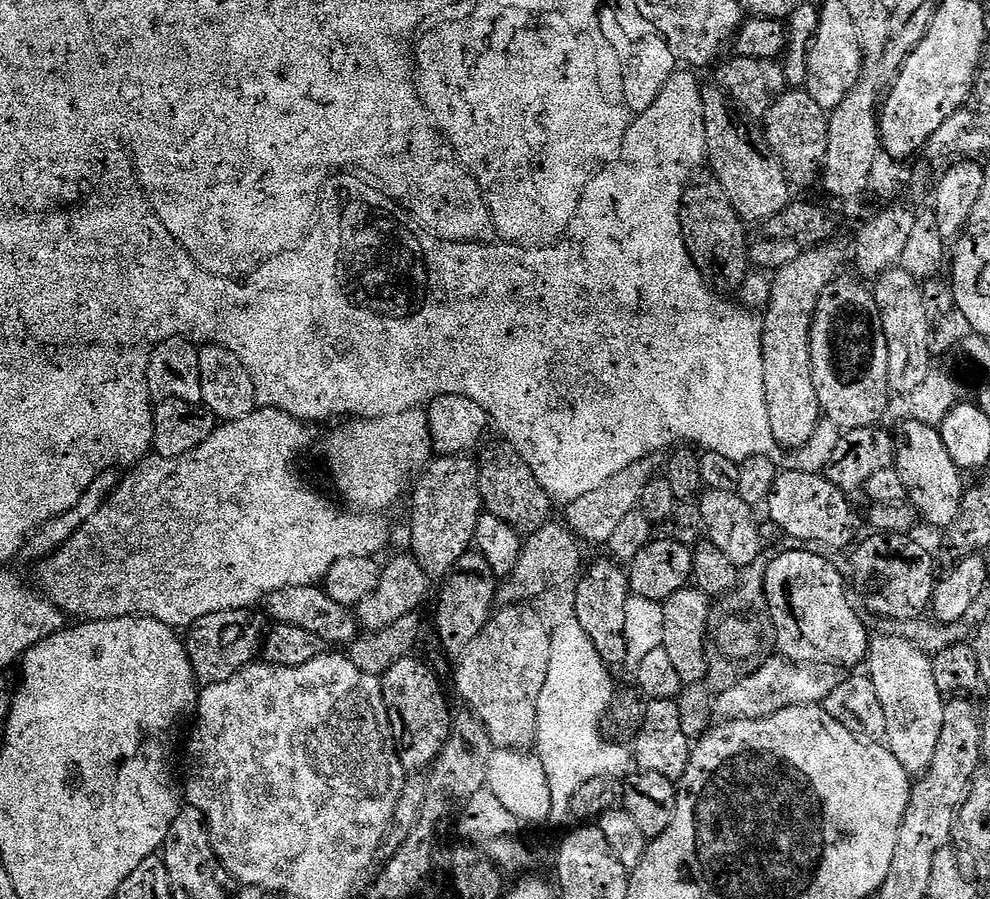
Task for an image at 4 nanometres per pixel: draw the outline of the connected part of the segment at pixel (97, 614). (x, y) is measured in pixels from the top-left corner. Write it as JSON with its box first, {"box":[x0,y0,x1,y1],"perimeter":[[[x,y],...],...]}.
{"box":[42,407,336,630],"perimeter":[[[261,407],[259,410],[251,412],[249,416],[242,417],[241,420],[230,420],[221,423],[214,429],[213,433],[210,434],[210,438],[208,438],[206,442],[202,442],[197,449],[190,450],[188,454],[182,454],[182,456],[178,458],[166,458],[152,454],[147,458],[141,459],[139,463],[129,471],[133,472],[130,473],[128,477],[125,475],[123,479],[119,481],[115,499],[112,499],[111,503],[108,503],[107,507],[105,507],[103,511],[100,511],[99,515],[96,515],[95,519],[92,519],[91,523],[88,523],[83,531],[79,532],[79,535],[72,540],[71,544],[68,544],[68,547],[64,548],[63,553],[59,555],[58,558],[52,559],[51,562],[43,567],[42,571],[44,571],[44,577],[48,579],[48,584],[52,584],[52,592],[56,592],[56,602],[58,602],[58,606],[62,606],[62,610],[69,617],[80,616],[76,618],[87,618],[89,621],[118,620],[121,617],[151,617],[153,620],[157,620],[173,630],[181,630],[180,628],[188,630],[191,629],[193,624],[196,624],[202,618],[206,618],[206,614],[218,614],[219,612],[235,613],[237,610],[248,610],[246,608],[250,607],[251,604],[256,604],[258,602],[260,604],[261,602],[266,601],[268,596],[274,594],[276,591],[284,591],[290,587],[315,585],[316,583],[323,581],[324,575],[326,575],[325,568],[328,567],[328,564],[334,566],[332,558],[336,556],[336,552],[334,552],[332,540],[322,540],[322,538],[318,538],[318,534],[324,536],[324,532],[322,532],[324,528],[320,528],[320,506],[324,506],[324,503],[328,501],[329,497],[325,495],[325,493],[315,492],[312,488],[306,488],[303,482],[296,477],[296,451],[298,451],[308,440],[308,432],[304,428],[307,427],[305,427],[301,421],[295,420],[288,412],[280,412],[277,408]]]}

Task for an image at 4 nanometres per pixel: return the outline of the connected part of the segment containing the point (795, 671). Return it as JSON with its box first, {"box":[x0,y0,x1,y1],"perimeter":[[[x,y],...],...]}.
{"box":[718,660,841,722],"perimeter":[[[770,660],[719,697],[718,708],[728,708],[728,722],[764,722],[787,707],[827,701],[841,679],[841,669],[831,664],[810,666],[791,660]]]}

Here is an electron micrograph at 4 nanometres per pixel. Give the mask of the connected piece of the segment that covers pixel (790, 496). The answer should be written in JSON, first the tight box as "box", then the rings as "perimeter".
{"box":[766,470,846,550],"perimeter":[[[799,470],[799,472],[781,471],[770,484],[770,490],[776,496],[767,493],[766,516],[768,520],[776,516],[771,522],[777,529],[793,536],[796,540],[817,540],[825,544],[830,550],[840,550],[840,499],[846,493],[834,482],[823,476],[816,476],[812,472]]]}

